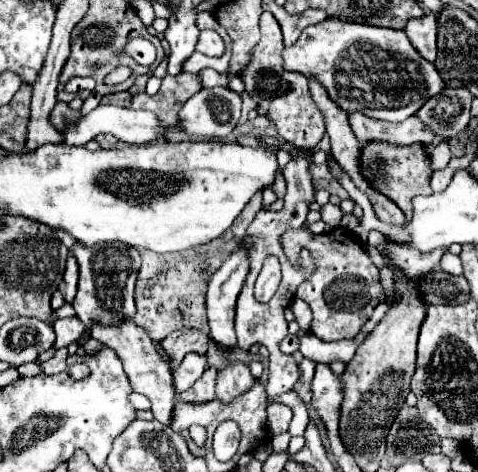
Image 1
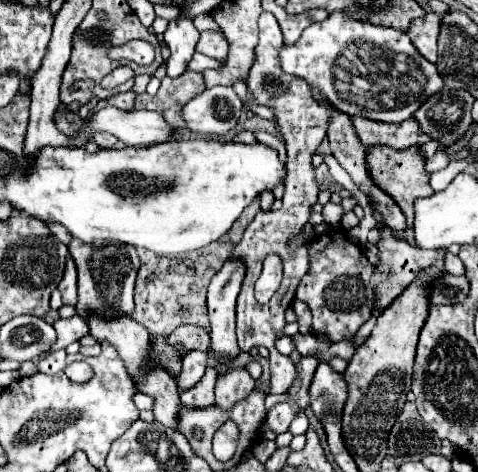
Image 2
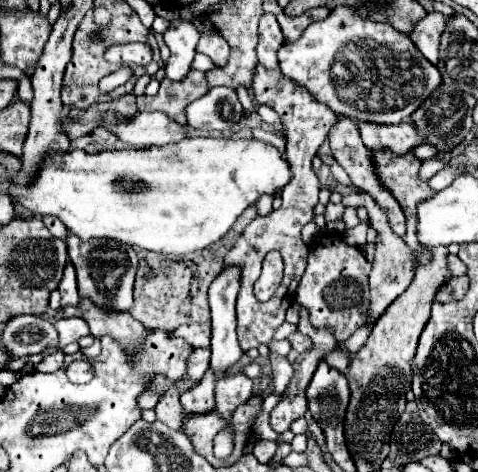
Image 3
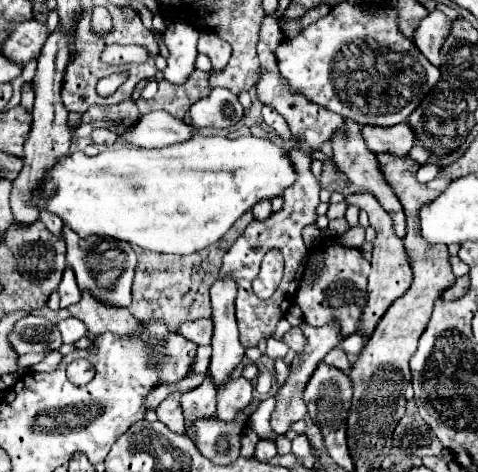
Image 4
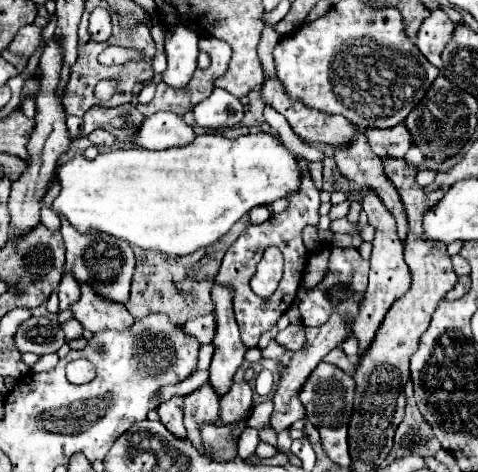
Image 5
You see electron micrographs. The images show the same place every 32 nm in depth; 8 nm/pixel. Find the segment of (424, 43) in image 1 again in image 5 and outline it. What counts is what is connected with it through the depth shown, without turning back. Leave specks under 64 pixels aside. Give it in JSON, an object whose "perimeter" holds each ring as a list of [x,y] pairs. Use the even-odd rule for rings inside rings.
{"perimeter":[[[440,8],[434,10],[420,26],[418,34],[416,34],[416,46],[418,50],[436,66],[440,68],[442,60],[440,54],[444,50],[444,44],[448,44],[450,36],[452,36],[452,28],[454,22],[446,16],[446,12],[442,12]]]}

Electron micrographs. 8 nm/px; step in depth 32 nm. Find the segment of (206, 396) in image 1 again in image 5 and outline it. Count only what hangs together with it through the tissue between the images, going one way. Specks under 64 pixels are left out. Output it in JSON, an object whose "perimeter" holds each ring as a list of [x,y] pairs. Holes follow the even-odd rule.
{"perimeter":[[[204,384],[202,388],[194,390],[192,394],[184,396],[184,424],[188,430],[188,440],[202,452],[198,424],[214,422],[218,424],[218,398],[212,384]]]}

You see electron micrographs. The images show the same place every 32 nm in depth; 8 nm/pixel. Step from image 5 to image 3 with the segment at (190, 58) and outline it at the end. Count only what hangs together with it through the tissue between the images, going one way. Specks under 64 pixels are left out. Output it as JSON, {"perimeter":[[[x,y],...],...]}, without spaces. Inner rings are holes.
{"perimeter":[[[172,22],[164,32],[164,42],[170,48],[170,58],[166,62],[166,76],[170,80],[180,80],[188,74],[192,58],[196,54],[198,30],[192,22]]]}

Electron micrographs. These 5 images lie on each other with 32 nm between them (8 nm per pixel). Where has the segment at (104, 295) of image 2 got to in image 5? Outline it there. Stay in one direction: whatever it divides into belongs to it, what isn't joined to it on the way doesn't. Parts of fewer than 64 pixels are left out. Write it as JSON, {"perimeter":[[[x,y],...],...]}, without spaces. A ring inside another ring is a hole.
{"perimeter":[[[62,218],[62,236],[66,244],[66,270],[74,274],[80,286],[88,284],[98,296],[118,302],[118,304],[128,304],[130,300],[130,282],[136,266],[136,258],[128,242],[116,240],[112,236],[100,236],[100,234],[88,234],[80,236],[64,218]]]}

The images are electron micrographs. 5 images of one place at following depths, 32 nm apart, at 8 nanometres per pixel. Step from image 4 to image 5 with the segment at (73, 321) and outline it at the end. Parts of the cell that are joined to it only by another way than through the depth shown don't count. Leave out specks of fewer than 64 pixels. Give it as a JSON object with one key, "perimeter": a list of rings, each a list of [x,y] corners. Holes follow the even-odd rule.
{"perimeter":[[[76,318],[66,320],[64,324],[60,324],[60,328],[64,330],[66,342],[72,342],[72,340],[76,340],[76,338],[82,338],[82,334],[84,334],[84,328],[82,328],[82,324],[80,324]]]}

